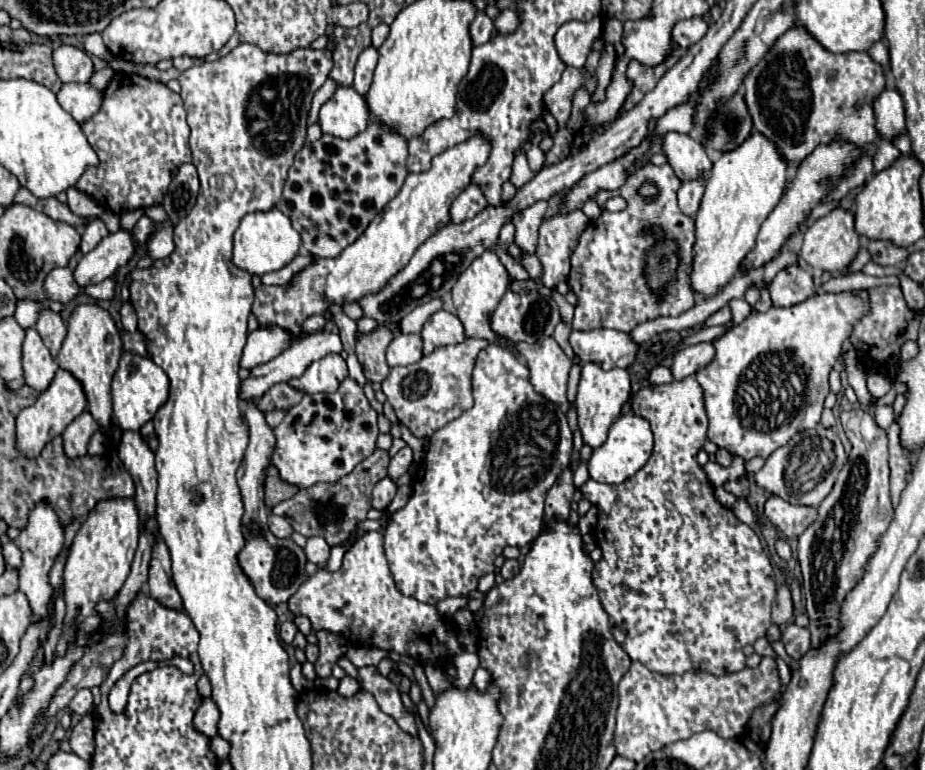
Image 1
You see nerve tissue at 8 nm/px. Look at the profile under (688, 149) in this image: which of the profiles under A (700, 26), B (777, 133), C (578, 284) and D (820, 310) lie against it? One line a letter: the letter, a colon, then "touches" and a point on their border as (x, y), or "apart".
A: apart
B: apart
C: touches (674, 171)
D: apart

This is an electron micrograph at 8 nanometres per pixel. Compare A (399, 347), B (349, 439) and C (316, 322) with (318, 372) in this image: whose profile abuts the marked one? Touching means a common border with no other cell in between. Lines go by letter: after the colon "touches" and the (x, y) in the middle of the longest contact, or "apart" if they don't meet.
A: apart
B: touches (327, 392)
C: apart

